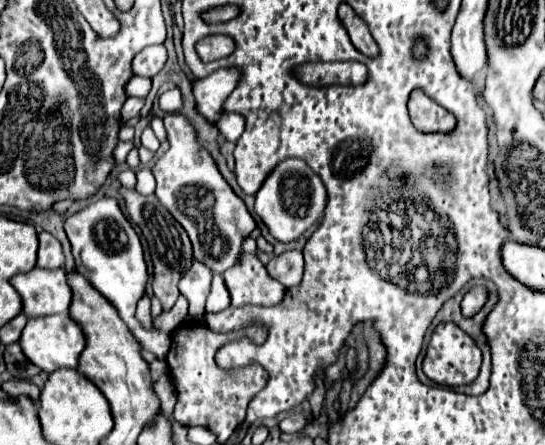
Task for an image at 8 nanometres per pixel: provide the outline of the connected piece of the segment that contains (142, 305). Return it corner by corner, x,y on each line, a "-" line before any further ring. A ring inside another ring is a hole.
145,294
141,300
139,300
139,304
137,304
137,320
143,324
143,328
147,328
147,330
151,330
153,328
153,318
151,318
151,312
149,312
149,296

